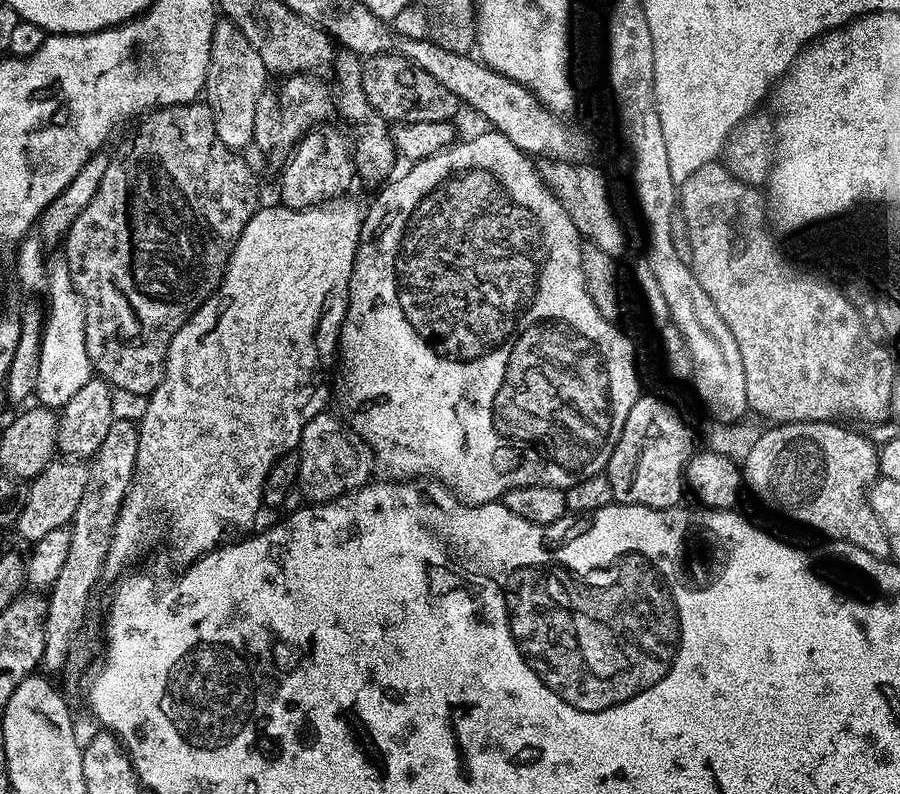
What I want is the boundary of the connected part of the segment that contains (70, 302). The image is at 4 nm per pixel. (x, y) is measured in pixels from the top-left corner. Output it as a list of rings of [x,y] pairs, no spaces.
[[[65,290],[56,296],[56,313],[45,323],[41,334],[40,353],[35,388],[35,399],[43,407],[59,410],[63,408],[86,382],[93,379],[92,363],[86,354],[84,342],[84,313],[79,299],[71,291]]]

